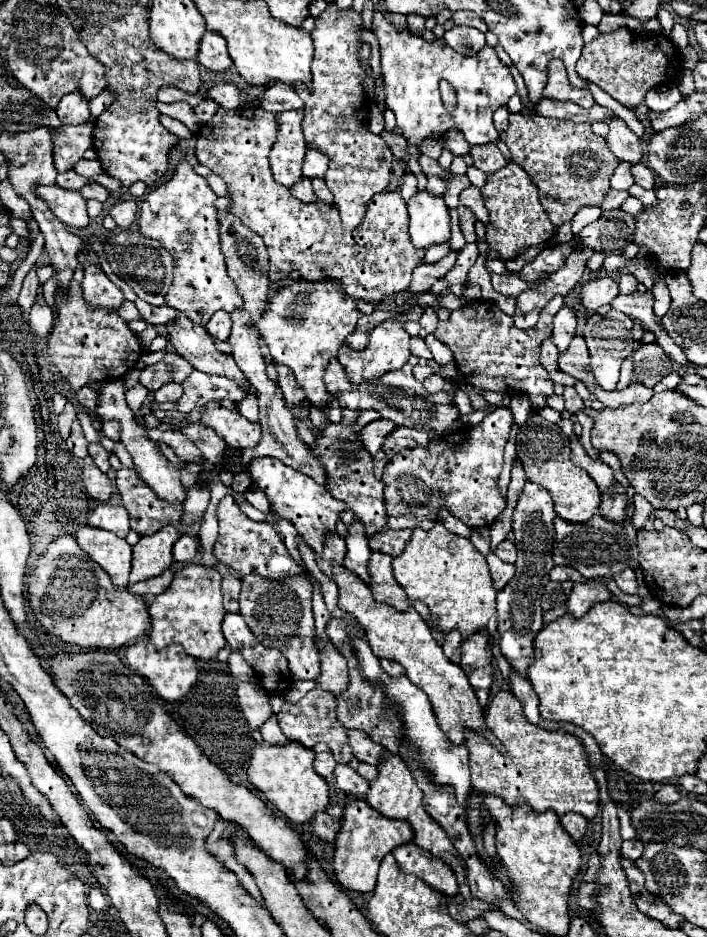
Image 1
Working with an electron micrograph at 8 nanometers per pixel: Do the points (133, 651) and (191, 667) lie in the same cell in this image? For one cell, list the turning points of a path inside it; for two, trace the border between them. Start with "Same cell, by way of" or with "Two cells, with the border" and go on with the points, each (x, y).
Same cell, by way of (144, 669)

